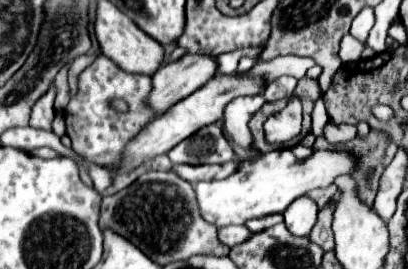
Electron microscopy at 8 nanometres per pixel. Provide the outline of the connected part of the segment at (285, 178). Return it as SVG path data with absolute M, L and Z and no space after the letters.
M289 148L264 153L261 158L243 162L237 174L223 180L201 180L193 184L201 218L213 226L243 224L251 218L261 218L267 214L283 212L293 200L307 194L311 188L329 186L337 174L349 174L353 170L353 160L347 154L313 152L305 160L297 160Z

